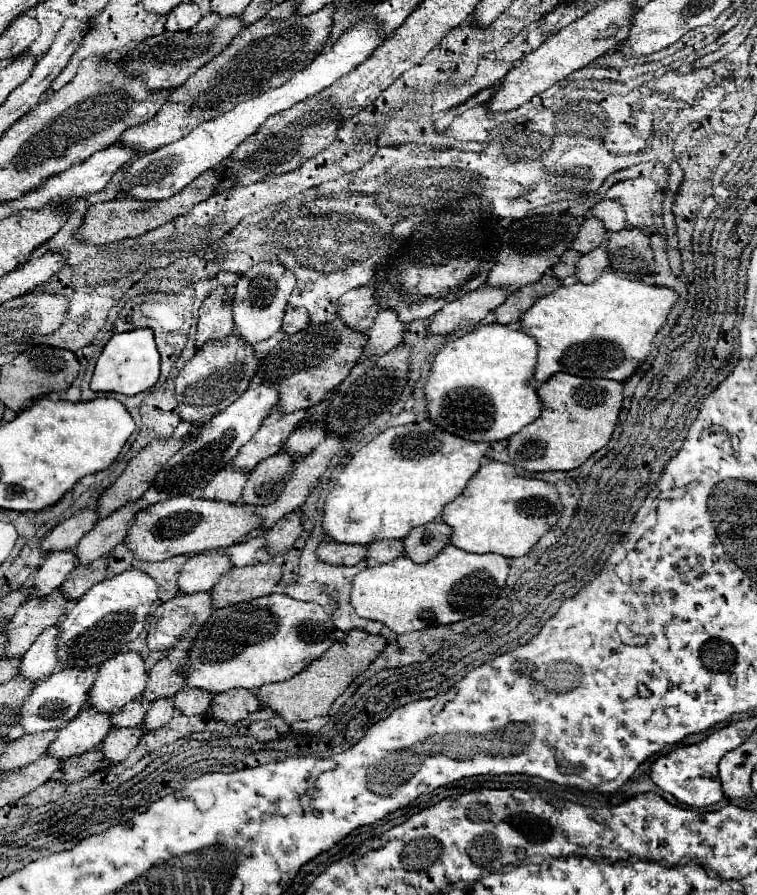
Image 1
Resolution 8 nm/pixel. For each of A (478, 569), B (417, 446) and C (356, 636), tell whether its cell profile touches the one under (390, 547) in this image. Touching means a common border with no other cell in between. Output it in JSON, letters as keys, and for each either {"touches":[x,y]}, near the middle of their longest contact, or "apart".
{"A":{"touches":[386,562]},"B":{"touches":[384,539]},"C":"apart"}

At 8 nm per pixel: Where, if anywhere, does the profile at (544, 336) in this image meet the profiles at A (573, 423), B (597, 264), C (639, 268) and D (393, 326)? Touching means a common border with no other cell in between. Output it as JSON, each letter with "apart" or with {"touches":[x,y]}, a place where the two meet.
{"A":{"touches":[581,376]},"B":{"touches":[591,281]},"C":{"touches":[622,277]},"D":"apart"}

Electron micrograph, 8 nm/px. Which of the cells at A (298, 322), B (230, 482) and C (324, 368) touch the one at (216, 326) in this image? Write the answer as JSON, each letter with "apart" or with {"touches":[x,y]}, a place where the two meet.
{"A":"apart","B":"apart","C":"apart"}

